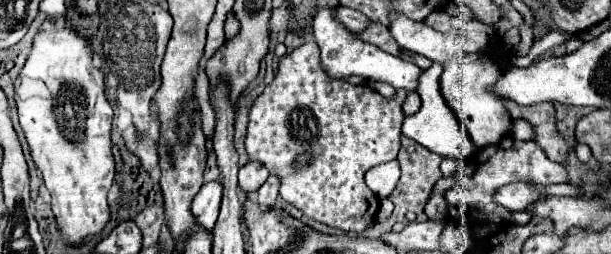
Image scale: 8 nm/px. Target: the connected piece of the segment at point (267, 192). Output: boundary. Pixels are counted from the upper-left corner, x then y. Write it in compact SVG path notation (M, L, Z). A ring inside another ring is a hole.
M272 174L256 192L256 200L260 206L268 208L268 206L274 206L276 204L276 198L278 198L278 188L280 188L280 178L276 174Z

